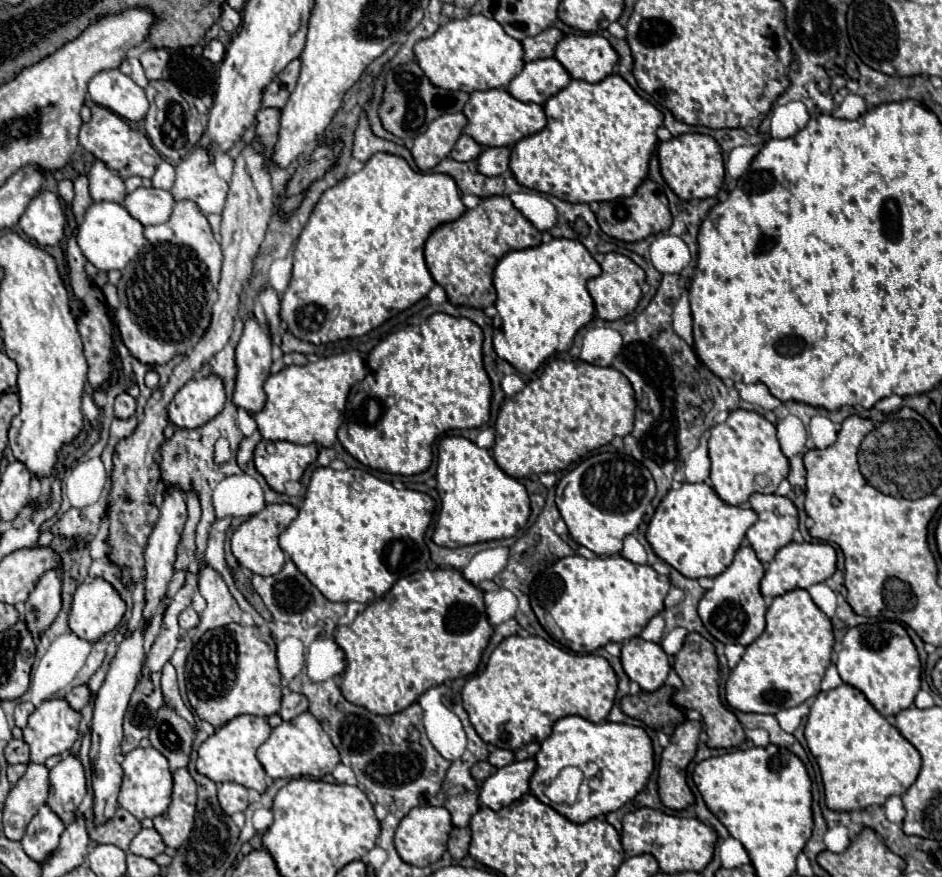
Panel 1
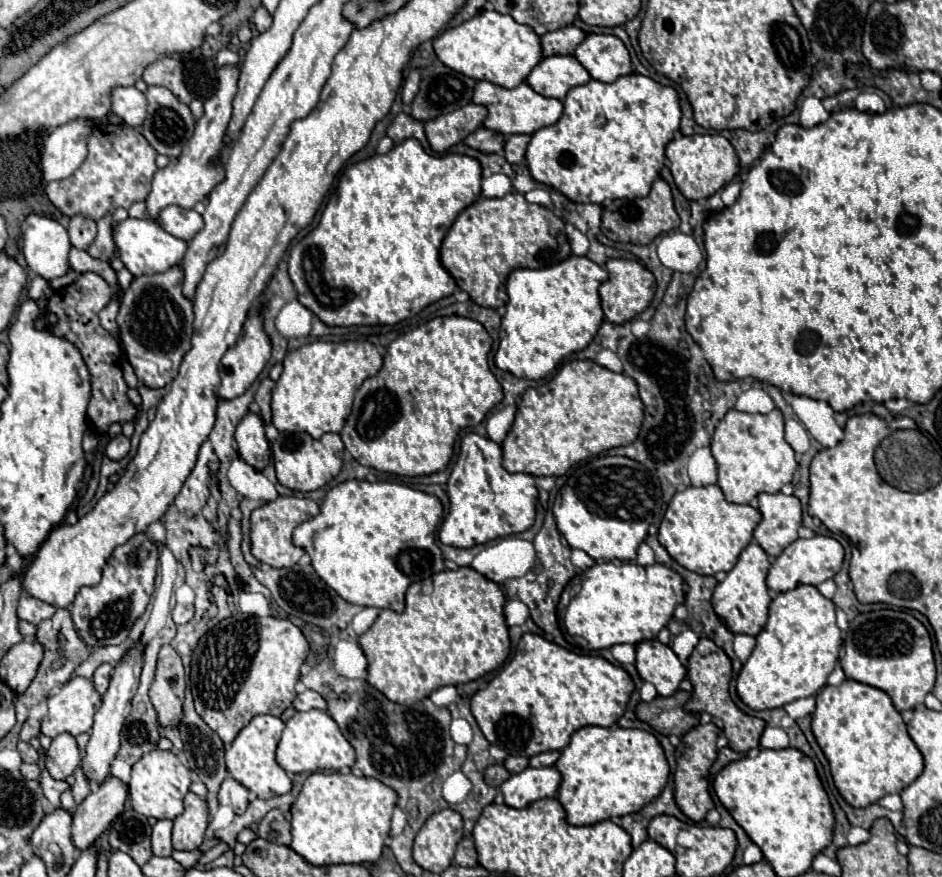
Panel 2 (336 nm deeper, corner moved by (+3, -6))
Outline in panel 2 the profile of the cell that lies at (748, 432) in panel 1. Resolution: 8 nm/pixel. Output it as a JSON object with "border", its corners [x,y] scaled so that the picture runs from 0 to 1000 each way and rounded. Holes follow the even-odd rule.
{"border":[[[775,468],[758,490],[756,520],[762,529],[762,554],[777,575],[794,575],[807,561],[828,561],[847,534],[843,513],[832,502],[832,479],[828,468],[817,472],[792,472]]]}

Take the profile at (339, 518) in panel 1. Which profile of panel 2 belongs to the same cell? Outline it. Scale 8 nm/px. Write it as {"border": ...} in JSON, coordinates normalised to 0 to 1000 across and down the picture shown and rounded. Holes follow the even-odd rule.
{"border":[[[367,547],[355,554],[340,572],[338,588],[318,597],[312,604],[312,620],[323,625],[331,636],[335,655],[352,670],[361,682],[380,691],[414,693],[418,698],[429,696],[431,670],[444,661],[456,659],[471,650],[467,625],[461,620],[461,607],[469,595],[469,575],[463,566],[437,559],[418,550],[389,550]]]}

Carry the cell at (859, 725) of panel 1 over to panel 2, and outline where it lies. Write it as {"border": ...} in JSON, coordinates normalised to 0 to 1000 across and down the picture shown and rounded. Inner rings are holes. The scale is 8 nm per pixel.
{"border":[[[896,775],[892,782],[875,782],[866,791],[866,810],[862,814],[862,835],[881,871],[881,883],[890,903],[907,921],[924,919],[943,905],[955,905],[981,878],[979,860],[968,846],[968,842],[964,839],[962,826],[955,819],[953,810],[947,805],[945,794],[932,784],[913,780],[909,775]]]}

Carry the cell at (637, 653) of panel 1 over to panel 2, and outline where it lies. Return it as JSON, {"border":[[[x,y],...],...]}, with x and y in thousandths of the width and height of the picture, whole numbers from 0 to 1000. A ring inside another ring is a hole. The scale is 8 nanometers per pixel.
{"border":[[[699,730],[675,734],[675,764],[684,778],[696,782],[701,794],[713,794],[728,771],[728,762],[713,739]]]}

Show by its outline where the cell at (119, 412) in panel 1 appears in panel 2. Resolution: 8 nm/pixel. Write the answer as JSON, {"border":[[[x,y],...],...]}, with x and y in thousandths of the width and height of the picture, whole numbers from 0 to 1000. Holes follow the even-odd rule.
{"border":[[[125,495],[125,497],[117,499],[117,504],[113,509],[113,520],[119,525],[127,525],[136,518],[136,513],[138,513],[138,502],[132,495]]]}

